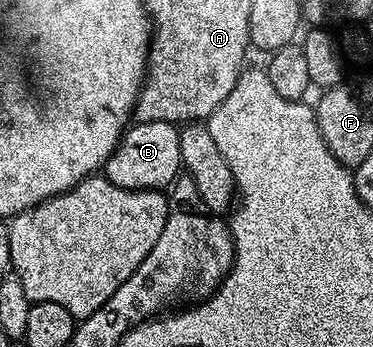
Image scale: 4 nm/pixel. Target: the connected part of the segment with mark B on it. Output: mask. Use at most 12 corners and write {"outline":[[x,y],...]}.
{"outline":[[136,122],[104,161],[127,190],[181,177],[179,129]]}

